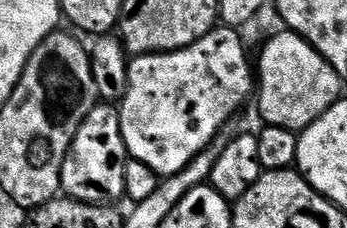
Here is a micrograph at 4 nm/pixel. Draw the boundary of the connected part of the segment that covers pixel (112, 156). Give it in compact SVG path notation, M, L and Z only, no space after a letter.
M99 105L84 117L76 137L66 154L62 166L61 194L82 203L114 205L126 193L124 169L126 168L126 146L118 120L119 108L114 105Z

